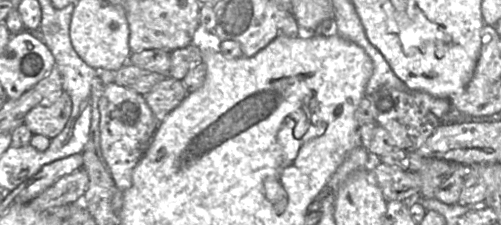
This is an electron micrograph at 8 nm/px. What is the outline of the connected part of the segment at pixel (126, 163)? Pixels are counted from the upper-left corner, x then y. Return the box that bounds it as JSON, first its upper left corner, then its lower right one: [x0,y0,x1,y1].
[98,83,159,192]

